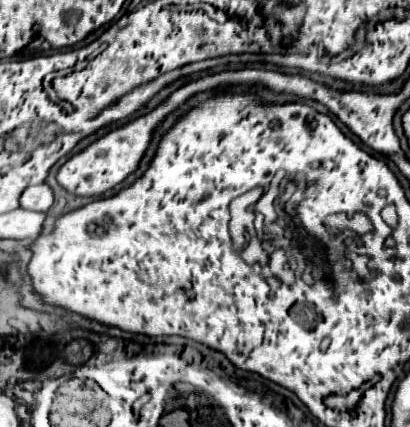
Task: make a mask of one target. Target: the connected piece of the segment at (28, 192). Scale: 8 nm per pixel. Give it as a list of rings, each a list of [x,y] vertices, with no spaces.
[[[48,184],[28,186],[20,196],[20,208],[34,212],[46,212],[52,206],[52,202],[54,202],[54,194]]]

